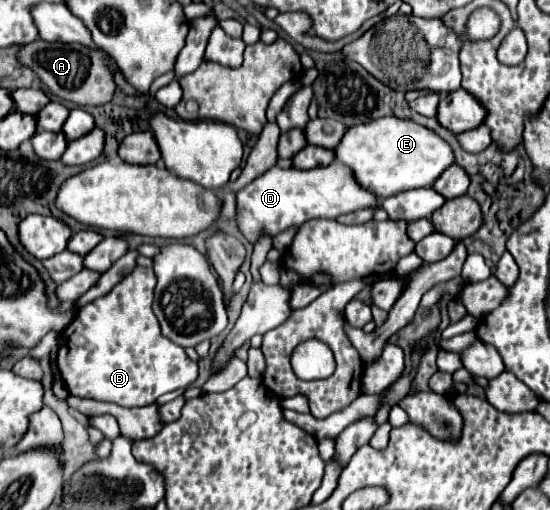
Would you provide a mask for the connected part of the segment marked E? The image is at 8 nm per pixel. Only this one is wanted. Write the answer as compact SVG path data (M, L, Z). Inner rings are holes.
M395 115L349 127L335 147L335 155L341 163L353 169L361 187L373 191L379 199L407 189L431 187L439 175L455 163L453 149L445 139L411 119L399 119Z

